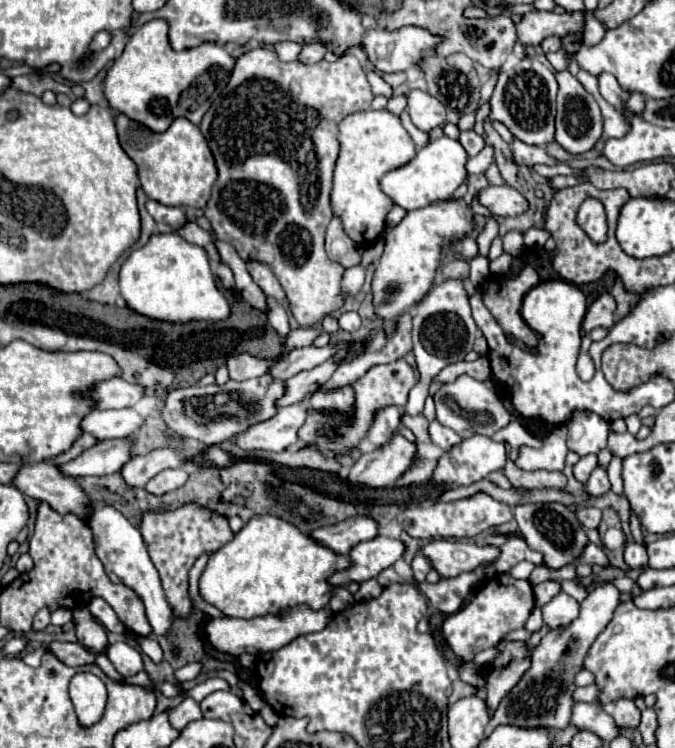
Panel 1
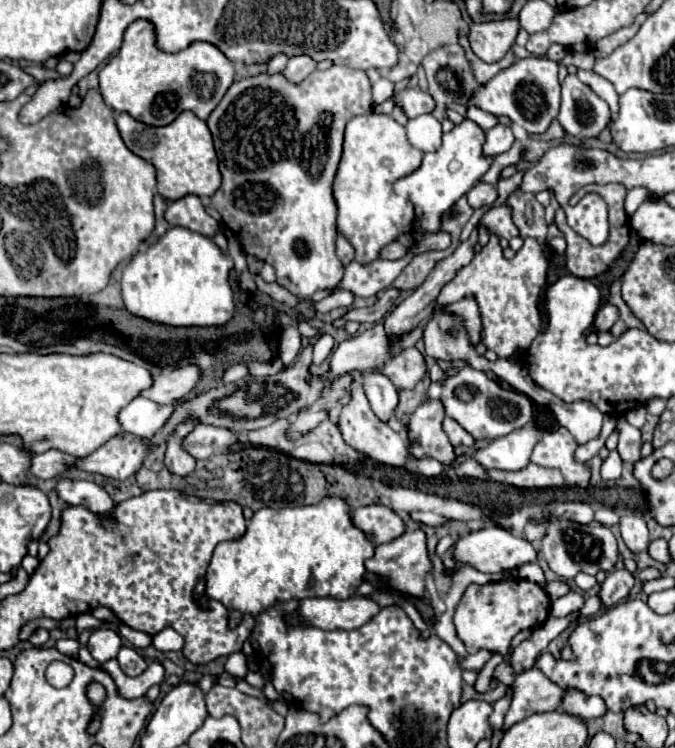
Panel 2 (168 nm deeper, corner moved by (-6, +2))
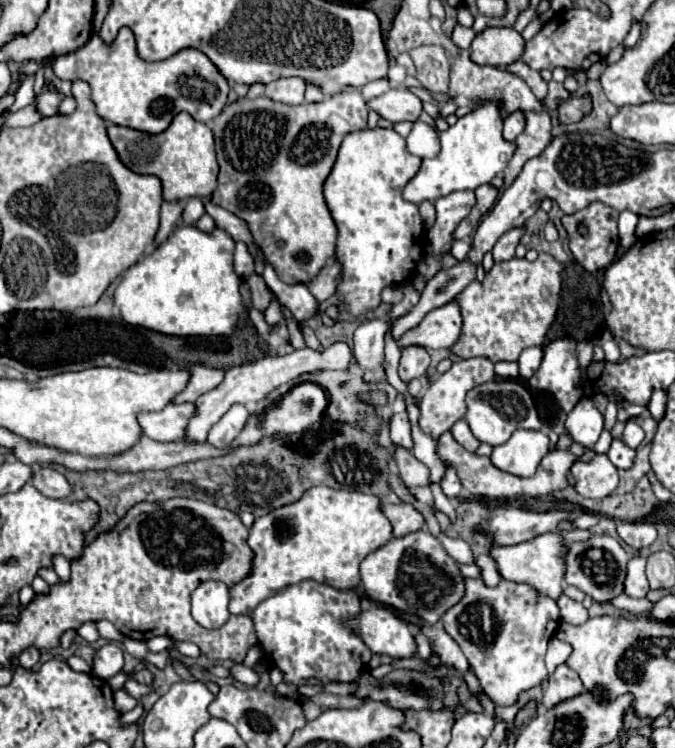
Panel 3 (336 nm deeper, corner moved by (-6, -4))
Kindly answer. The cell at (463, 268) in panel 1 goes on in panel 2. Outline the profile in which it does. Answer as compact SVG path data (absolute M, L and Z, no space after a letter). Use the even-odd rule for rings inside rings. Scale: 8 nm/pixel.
M490 236L488 246L484 246L474 260L460 268L456 278L442 288L438 304L450 304L474 296L482 318L482 344L488 350L494 350L498 358L512 358L518 350L528 350L540 332L540 296L546 286L546 276L548 256L542 244L526 238L522 250L518 250L512 260L506 260L498 236Z

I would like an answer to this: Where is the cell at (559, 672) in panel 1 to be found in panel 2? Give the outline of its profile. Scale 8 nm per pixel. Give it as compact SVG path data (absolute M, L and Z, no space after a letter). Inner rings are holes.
M626 568L610 572L606 576L600 592L598 592L600 598L602 598L602 602L604 602L604 606L612 606L612 604L624 600L630 594L630 590L634 588L634 582L636 580L634 580L632 572L628 572Z

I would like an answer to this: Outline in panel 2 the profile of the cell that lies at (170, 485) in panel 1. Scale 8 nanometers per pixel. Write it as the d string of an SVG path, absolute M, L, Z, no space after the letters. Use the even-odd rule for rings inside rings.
M186 418L182 420L176 430L172 432L172 436L168 436L168 448L166 448L166 458L164 458L164 464L170 472L178 474L178 476L188 476L194 472L194 464L196 460L184 450L182 442L184 442L184 436L188 436L188 432L192 432L192 428L196 428L200 424L200 420L196 418Z

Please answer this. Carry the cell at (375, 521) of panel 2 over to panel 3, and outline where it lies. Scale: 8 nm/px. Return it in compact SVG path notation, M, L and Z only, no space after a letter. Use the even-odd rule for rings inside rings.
M384 504L380 510L392 524L394 538L404 538L412 532L418 532L424 526L424 518L410 504Z

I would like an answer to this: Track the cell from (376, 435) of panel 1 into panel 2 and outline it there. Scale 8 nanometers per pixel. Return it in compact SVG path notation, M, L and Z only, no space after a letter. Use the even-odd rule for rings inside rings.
M362 370L360 378L374 414L382 422L386 422L394 414L394 408L398 404L396 386L392 384L392 380L388 380L388 376L382 374L382 370Z

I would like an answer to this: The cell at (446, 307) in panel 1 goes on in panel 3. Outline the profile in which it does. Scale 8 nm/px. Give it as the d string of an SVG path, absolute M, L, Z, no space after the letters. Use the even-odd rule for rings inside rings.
M590 398L580 400L568 414L566 414L566 430L574 438L574 442L592 448L600 434L602 434L602 414L594 406Z

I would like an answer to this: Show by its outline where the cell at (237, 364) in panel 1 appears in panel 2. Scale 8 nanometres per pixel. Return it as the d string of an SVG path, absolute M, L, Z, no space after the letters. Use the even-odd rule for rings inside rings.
M292 326L292 328L288 328L284 332L284 340L282 342L284 342L284 352L280 354L280 358L284 360L284 364L292 364L294 358L296 358L296 354L298 354L298 350L302 348L300 332L296 330L296 326Z

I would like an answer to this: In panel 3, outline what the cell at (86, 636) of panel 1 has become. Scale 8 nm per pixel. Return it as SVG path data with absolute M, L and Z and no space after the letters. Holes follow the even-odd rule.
M114 642L104 644L96 656L94 656L94 666L92 666L92 674L96 674L98 678L112 678L116 672L120 672L124 666L124 658L122 658L122 648Z

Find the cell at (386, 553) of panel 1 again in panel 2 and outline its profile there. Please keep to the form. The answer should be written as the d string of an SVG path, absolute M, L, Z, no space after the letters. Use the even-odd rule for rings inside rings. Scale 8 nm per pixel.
M410 530L392 542L376 546L374 556L368 558L366 562L366 570L372 574L380 574L384 582L396 592L402 592L414 598L424 598L426 596L426 574L432 572L432 562L428 556L424 530Z

